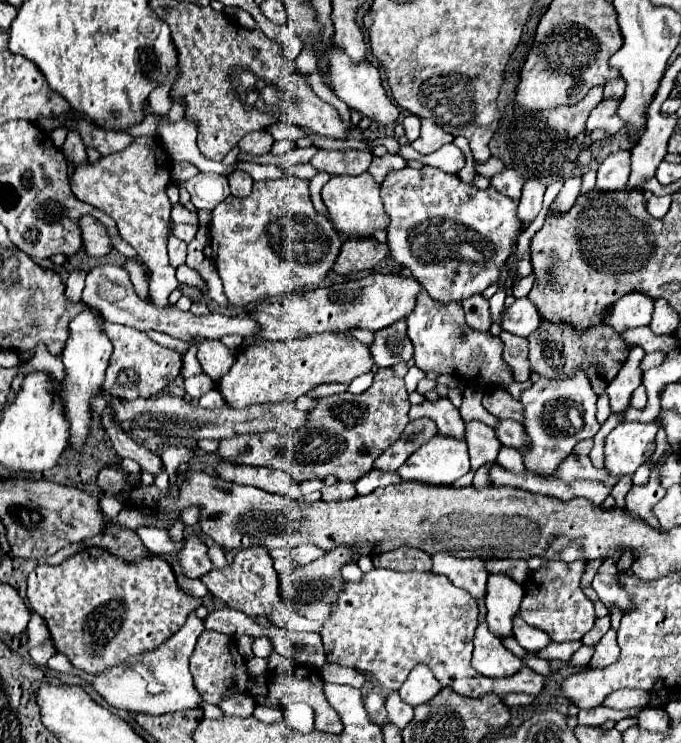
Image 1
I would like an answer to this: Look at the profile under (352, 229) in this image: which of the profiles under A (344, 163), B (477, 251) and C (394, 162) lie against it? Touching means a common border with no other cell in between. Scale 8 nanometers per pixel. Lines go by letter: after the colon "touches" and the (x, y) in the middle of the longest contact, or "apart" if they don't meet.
A: touches (349, 174)
B: touches (384, 207)
C: touches (374, 177)

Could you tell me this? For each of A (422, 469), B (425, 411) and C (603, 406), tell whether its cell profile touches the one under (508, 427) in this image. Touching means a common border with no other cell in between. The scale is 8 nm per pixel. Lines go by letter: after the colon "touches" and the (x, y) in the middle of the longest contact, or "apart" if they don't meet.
A: apart
B: apart
C: apart

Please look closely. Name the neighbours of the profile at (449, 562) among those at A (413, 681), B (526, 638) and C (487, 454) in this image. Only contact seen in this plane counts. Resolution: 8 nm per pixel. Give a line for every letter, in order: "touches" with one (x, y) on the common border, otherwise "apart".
A: apart
B: apart
C: apart

